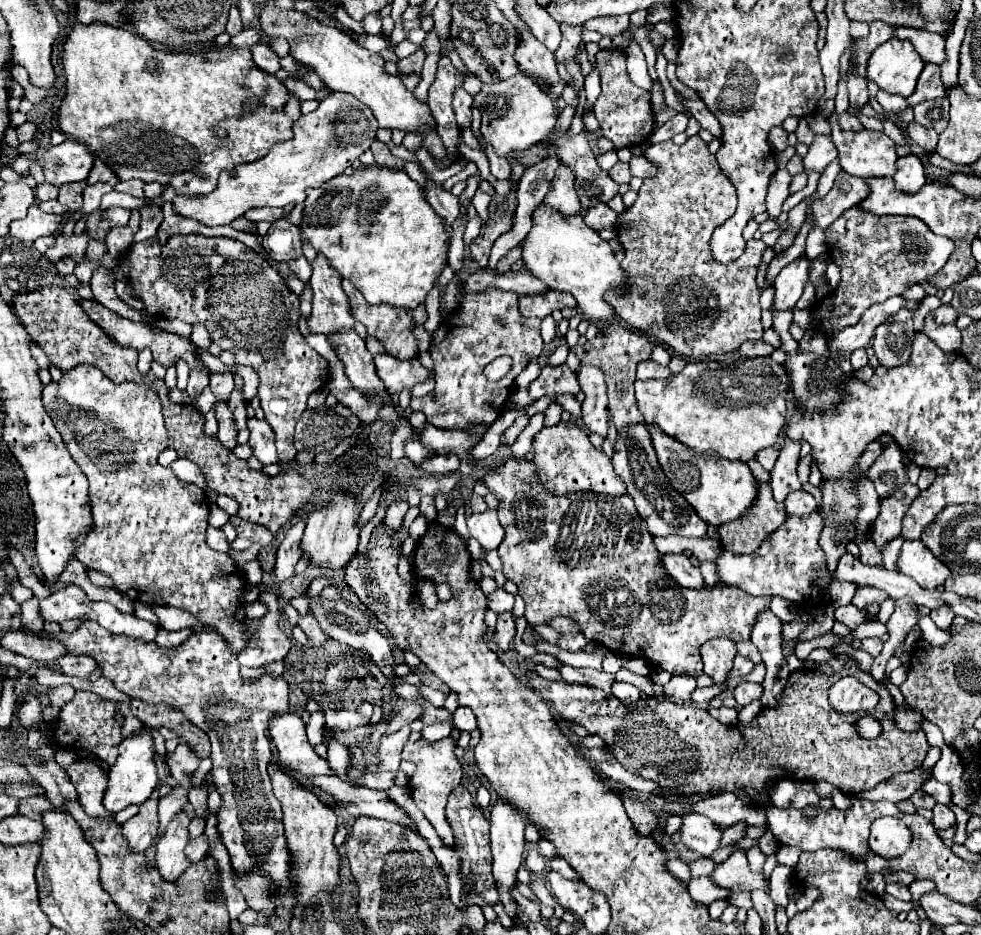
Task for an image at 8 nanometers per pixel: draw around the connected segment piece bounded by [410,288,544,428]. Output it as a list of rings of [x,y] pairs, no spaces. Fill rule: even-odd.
[[[489,289],[483,293],[466,294],[458,306],[456,312],[450,312],[442,318],[438,330],[432,334],[430,344],[430,356],[434,360],[434,374],[436,374],[436,386],[430,394],[422,398],[410,400],[410,410],[420,410],[426,414],[428,424],[436,428],[462,428],[470,422],[484,422],[492,424],[504,410],[500,410],[508,398],[508,394],[514,390],[516,376],[526,368],[530,358],[538,358],[542,352],[542,336],[540,336],[540,318],[526,318],[518,312],[518,294],[500,289]],[[508,354],[512,358],[512,368],[508,374],[498,380],[490,382],[484,376],[486,364],[490,364],[494,358]]]

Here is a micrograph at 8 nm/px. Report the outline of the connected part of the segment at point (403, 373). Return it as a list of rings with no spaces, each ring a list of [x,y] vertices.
[[[376,354],[374,364],[378,378],[382,378],[390,394],[398,394],[402,388],[412,388],[414,384],[428,378],[428,370],[420,364],[418,358],[398,360],[392,354]]]

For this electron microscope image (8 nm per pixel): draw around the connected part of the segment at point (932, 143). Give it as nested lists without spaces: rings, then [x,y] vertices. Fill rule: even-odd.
[[[910,122],[906,132],[908,132],[910,140],[916,142],[920,148],[924,148],[926,152],[934,152],[934,148],[938,144],[938,134],[932,128],[924,128],[918,122]]]

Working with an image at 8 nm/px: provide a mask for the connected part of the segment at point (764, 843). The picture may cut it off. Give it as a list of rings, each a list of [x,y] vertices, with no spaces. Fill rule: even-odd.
[[[766,828],[758,840],[758,848],[760,850],[776,850],[776,846],[778,846],[778,840],[774,838],[774,834],[770,834],[770,828]]]

